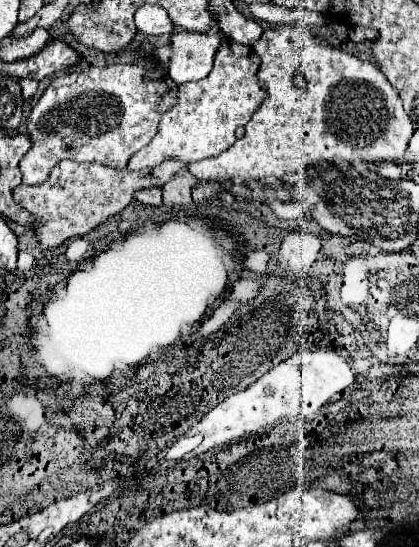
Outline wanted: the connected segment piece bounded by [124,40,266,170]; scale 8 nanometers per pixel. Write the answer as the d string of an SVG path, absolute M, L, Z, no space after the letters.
M224 40L214 56L212 72L198 82L186 82L180 88L178 106L168 110L158 126L158 134L148 146L138 150L124 170L142 170L160 164L166 158L178 158L184 162L198 162L218 156L234 144L234 130L244 126L266 96L266 90L256 80L260 58L250 46L234 40Z

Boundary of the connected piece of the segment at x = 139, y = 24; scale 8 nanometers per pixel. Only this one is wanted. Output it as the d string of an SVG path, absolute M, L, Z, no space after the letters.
M146 4L136 12L136 28L144 34L170 34L174 30L174 22L164 8Z

